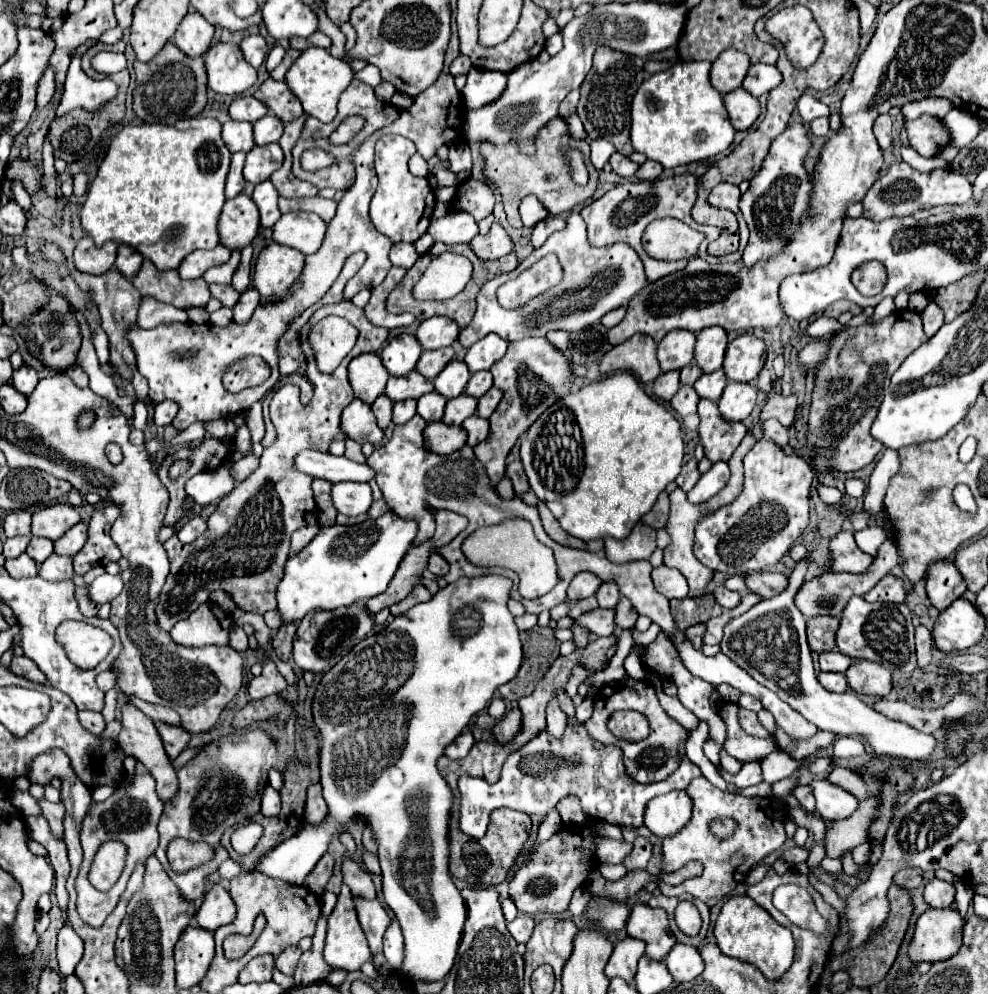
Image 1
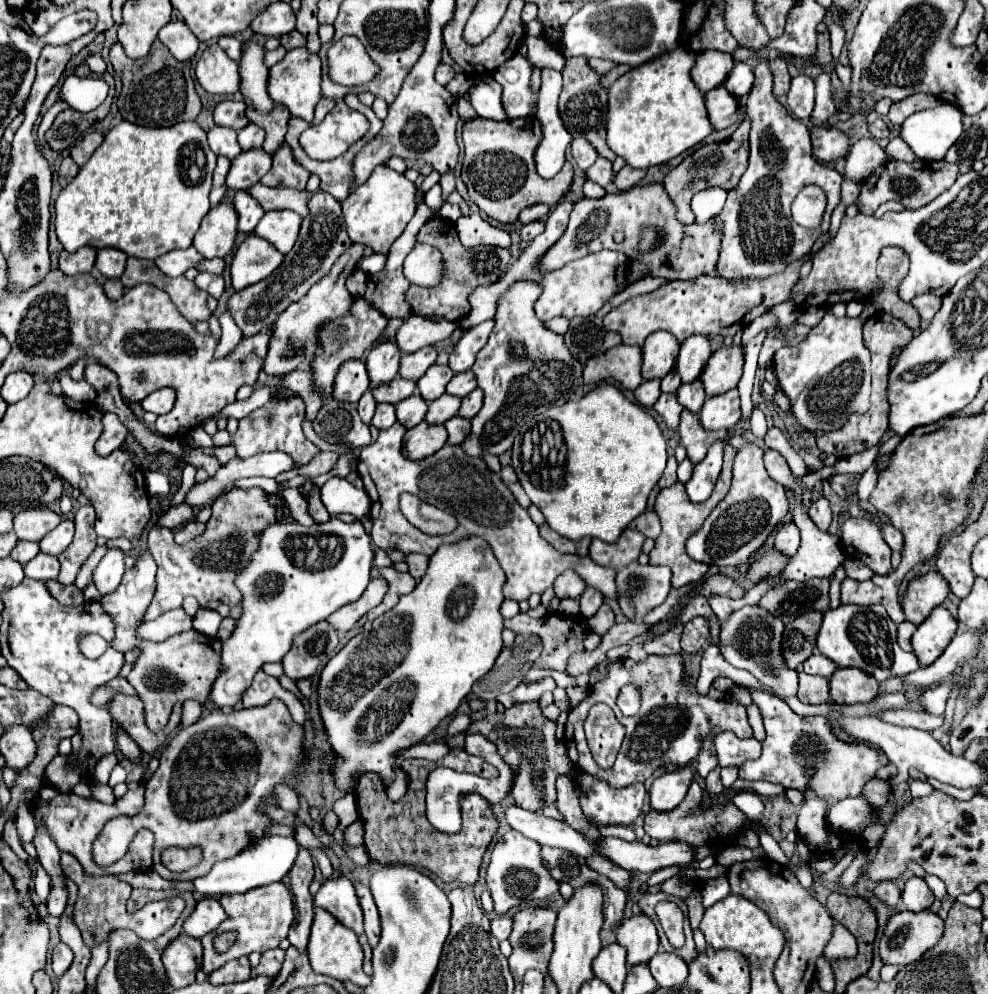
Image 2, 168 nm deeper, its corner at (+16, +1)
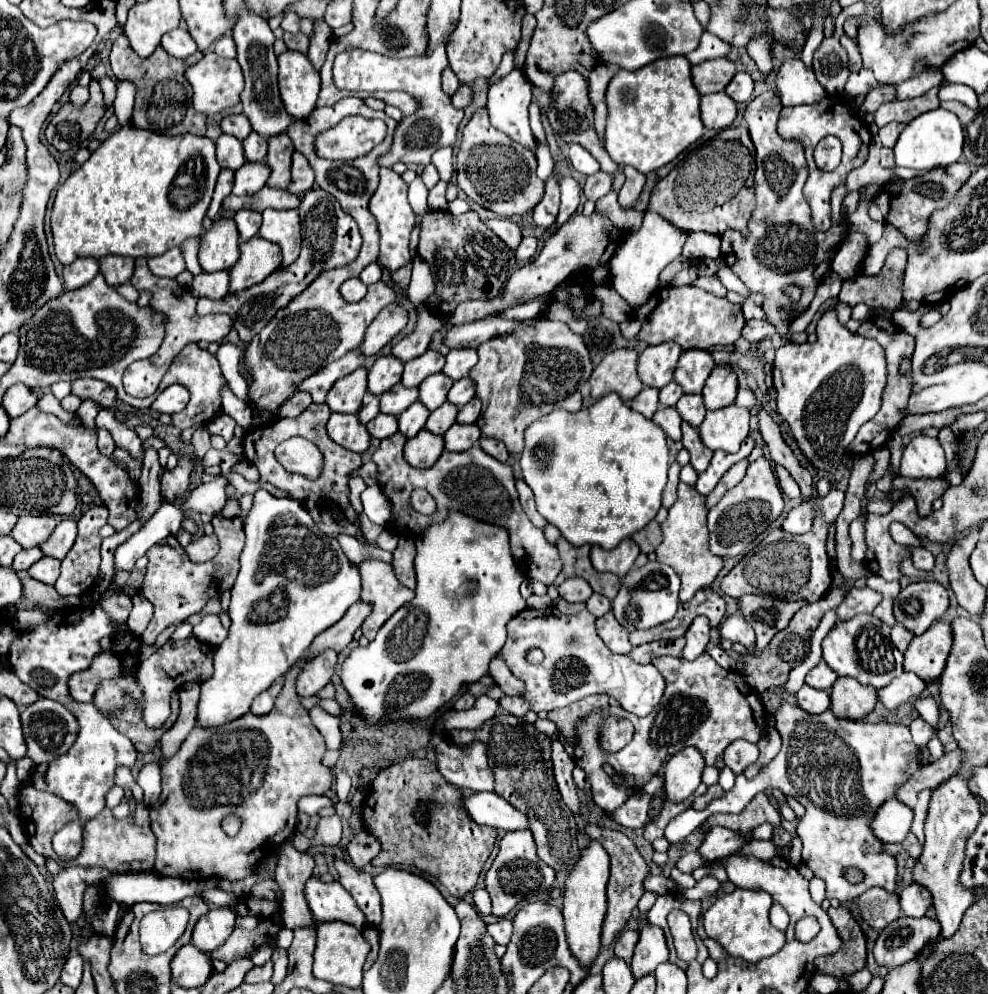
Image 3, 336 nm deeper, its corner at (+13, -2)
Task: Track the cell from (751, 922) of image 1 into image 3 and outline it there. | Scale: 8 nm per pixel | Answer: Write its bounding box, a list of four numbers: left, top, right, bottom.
[703,888,785,962]

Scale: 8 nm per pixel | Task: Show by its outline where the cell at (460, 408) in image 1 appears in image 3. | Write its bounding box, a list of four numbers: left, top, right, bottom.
[425,402,457,434]

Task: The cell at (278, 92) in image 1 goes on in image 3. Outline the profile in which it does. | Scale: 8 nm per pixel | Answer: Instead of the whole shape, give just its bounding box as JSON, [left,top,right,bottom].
[267,134,293,190]

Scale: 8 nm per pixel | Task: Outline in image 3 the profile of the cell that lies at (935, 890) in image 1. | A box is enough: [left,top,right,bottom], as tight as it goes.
[899,884,933,918]

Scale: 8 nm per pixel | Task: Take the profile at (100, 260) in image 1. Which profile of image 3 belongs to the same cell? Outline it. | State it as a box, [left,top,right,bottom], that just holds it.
[63,258,99,290]

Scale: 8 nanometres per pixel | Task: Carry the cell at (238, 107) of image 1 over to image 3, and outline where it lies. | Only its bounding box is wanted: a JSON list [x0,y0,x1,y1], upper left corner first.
[221,114,251,140]

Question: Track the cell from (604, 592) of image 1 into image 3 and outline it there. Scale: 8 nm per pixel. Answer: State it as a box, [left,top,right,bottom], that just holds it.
[587,594,611,616]

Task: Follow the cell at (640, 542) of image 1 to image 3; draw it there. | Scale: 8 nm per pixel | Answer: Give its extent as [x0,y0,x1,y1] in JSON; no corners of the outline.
[591,538,639,578]

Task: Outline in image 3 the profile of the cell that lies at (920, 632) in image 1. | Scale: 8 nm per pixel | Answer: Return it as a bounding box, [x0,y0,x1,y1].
[891,624,913,652]

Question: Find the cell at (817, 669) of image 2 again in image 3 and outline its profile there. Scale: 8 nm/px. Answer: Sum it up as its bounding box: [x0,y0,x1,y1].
[805,662,837,690]

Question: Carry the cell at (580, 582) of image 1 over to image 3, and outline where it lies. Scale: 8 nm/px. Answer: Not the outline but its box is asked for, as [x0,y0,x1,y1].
[559,578,593,602]

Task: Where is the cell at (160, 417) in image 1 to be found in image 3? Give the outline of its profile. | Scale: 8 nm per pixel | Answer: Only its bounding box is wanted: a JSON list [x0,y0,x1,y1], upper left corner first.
[153,384,189,414]

